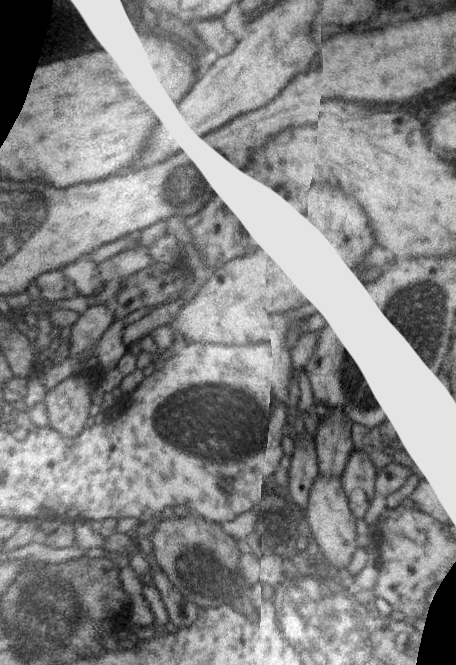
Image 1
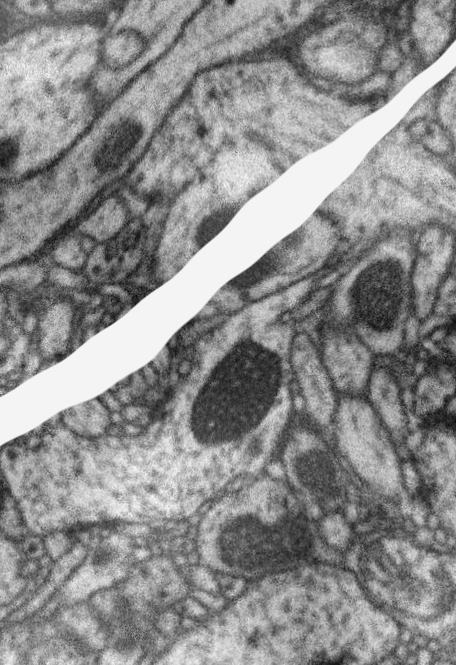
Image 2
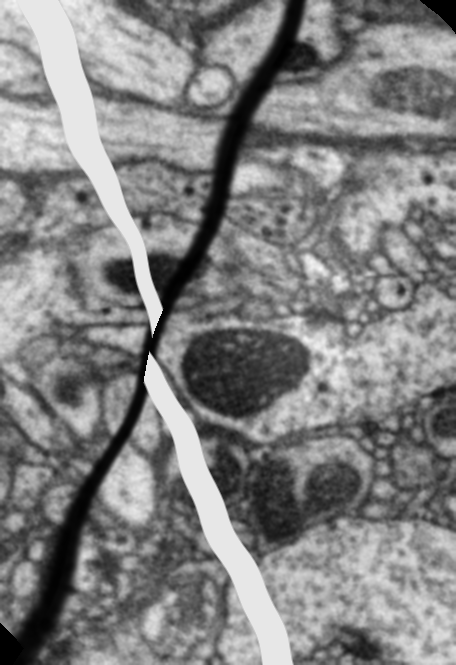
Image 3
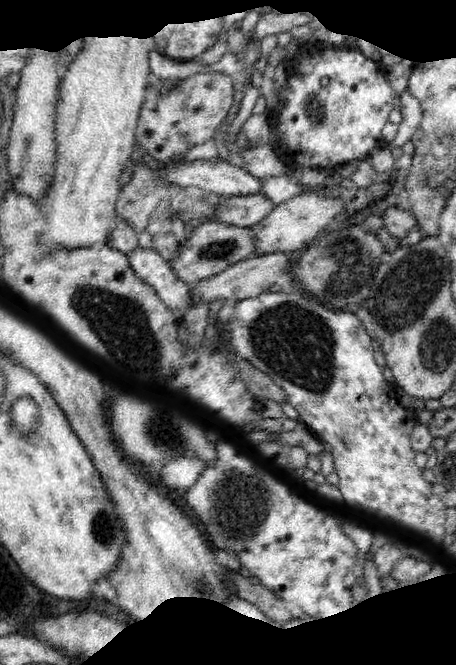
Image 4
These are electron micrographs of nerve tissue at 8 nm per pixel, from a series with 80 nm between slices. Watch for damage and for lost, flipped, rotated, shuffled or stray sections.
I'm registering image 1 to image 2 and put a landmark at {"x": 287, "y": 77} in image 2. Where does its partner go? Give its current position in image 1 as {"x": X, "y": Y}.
{"x": 405, "y": 133}

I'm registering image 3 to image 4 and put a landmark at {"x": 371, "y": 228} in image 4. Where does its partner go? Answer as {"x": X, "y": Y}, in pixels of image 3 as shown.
{"x": 182, "y": 515}

